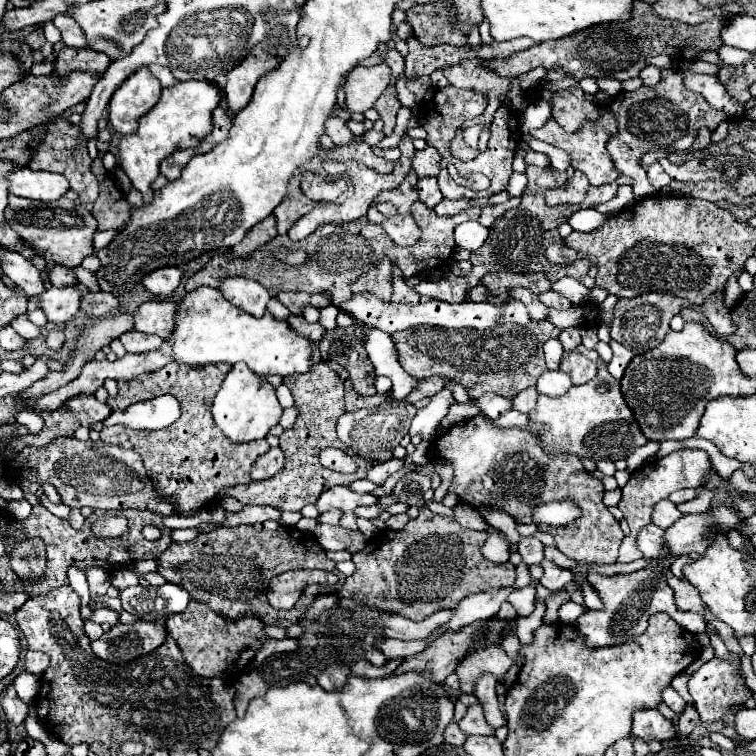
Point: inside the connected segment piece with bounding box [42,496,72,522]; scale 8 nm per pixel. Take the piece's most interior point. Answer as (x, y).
(62, 511)

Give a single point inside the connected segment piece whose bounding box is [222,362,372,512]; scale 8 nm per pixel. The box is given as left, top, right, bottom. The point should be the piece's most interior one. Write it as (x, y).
(319, 394)

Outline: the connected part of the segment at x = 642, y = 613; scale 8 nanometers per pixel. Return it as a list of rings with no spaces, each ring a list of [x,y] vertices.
[[[648,566],[644,570],[632,572],[632,574],[620,574],[620,576],[600,576],[600,574],[590,574],[588,582],[598,590],[598,596],[604,602],[604,610],[588,610],[586,614],[582,614],[574,626],[578,628],[578,632],[584,636],[584,644],[588,648],[604,648],[604,646],[618,646],[618,644],[626,644],[628,640],[644,634],[646,626],[648,626],[648,618],[654,612],[666,612],[670,614],[676,622],[680,622],[680,626],[688,632],[700,634],[706,630],[704,620],[694,614],[694,612],[680,612],[674,604],[674,592],[672,588],[666,584],[664,574],[654,568]]]

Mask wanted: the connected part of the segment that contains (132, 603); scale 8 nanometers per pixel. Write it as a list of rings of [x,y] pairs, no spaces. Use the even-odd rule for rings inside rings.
[[[166,582],[158,588],[144,588],[140,584],[126,588],[120,592],[120,600],[122,608],[138,616],[140,620],[164,624],[168,616],[186,610],[190,596],[186,594],[186,590],[182,590],[182,586],[172,586],[170,582]]]

